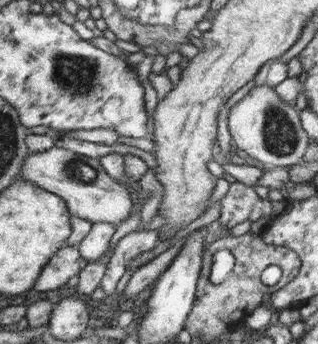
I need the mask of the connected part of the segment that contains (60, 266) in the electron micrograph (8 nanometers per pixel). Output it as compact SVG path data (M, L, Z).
M67 245L48 262L36 280L35 288L39 291L51 291L63 287L73 275L86 266L86 261L77 248L78 245Z

